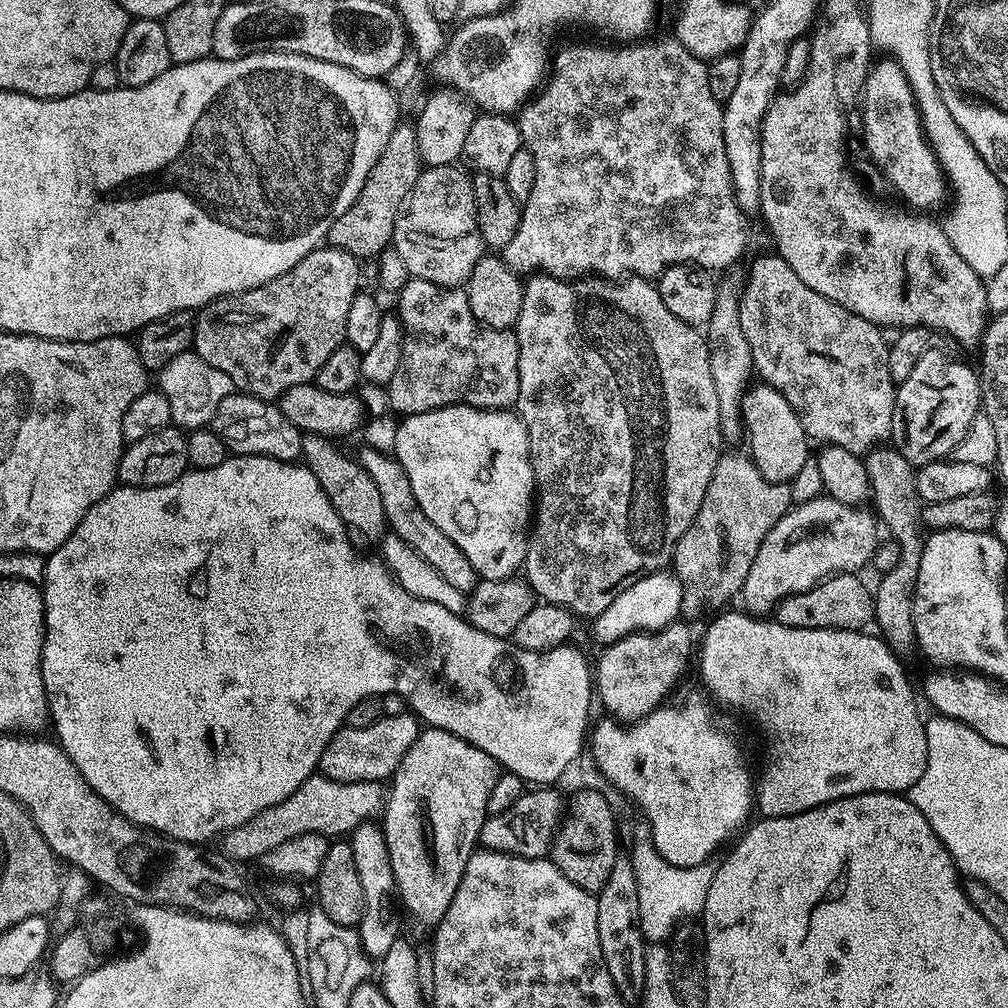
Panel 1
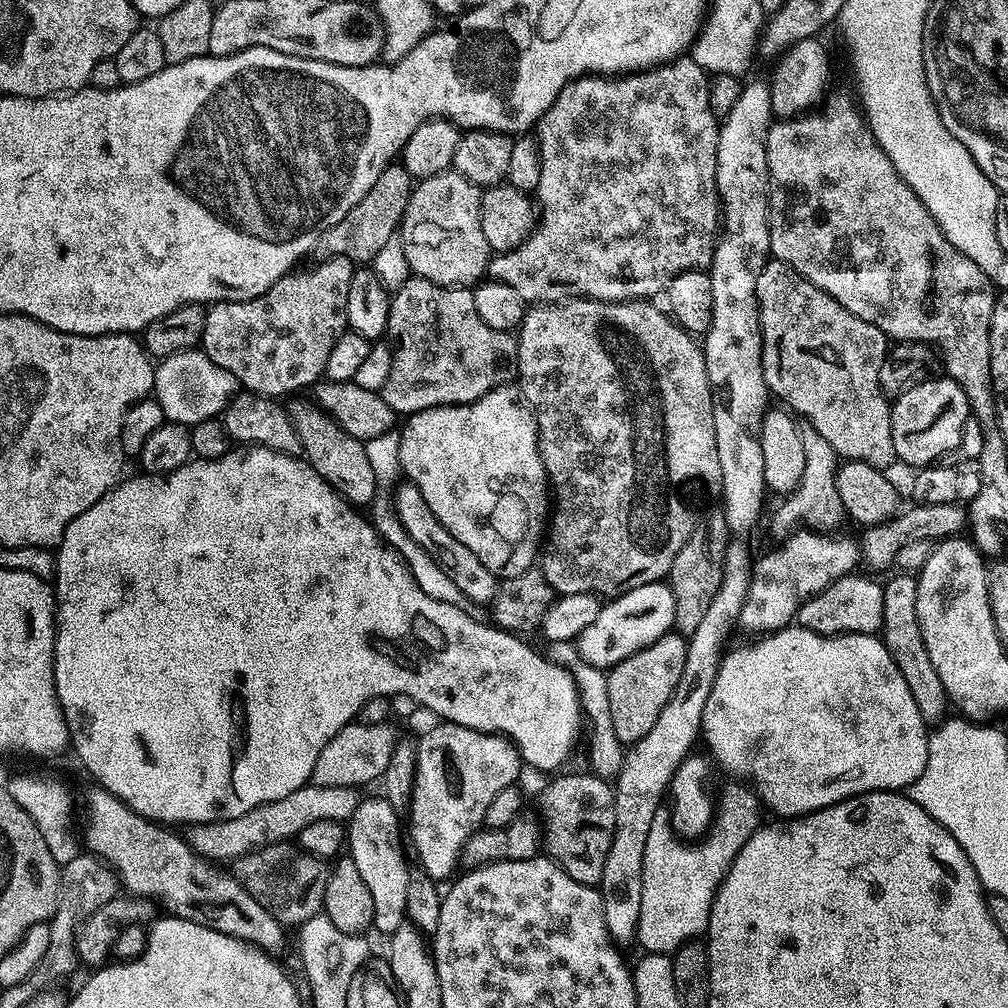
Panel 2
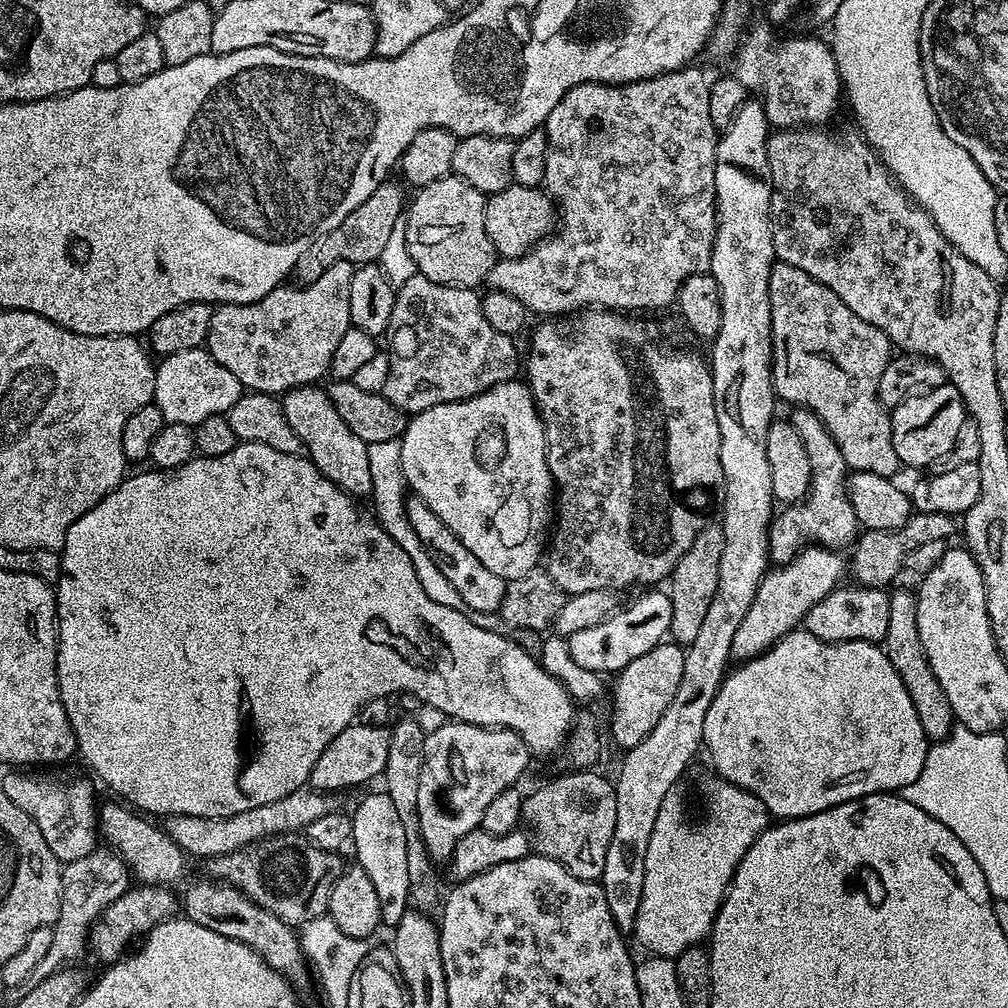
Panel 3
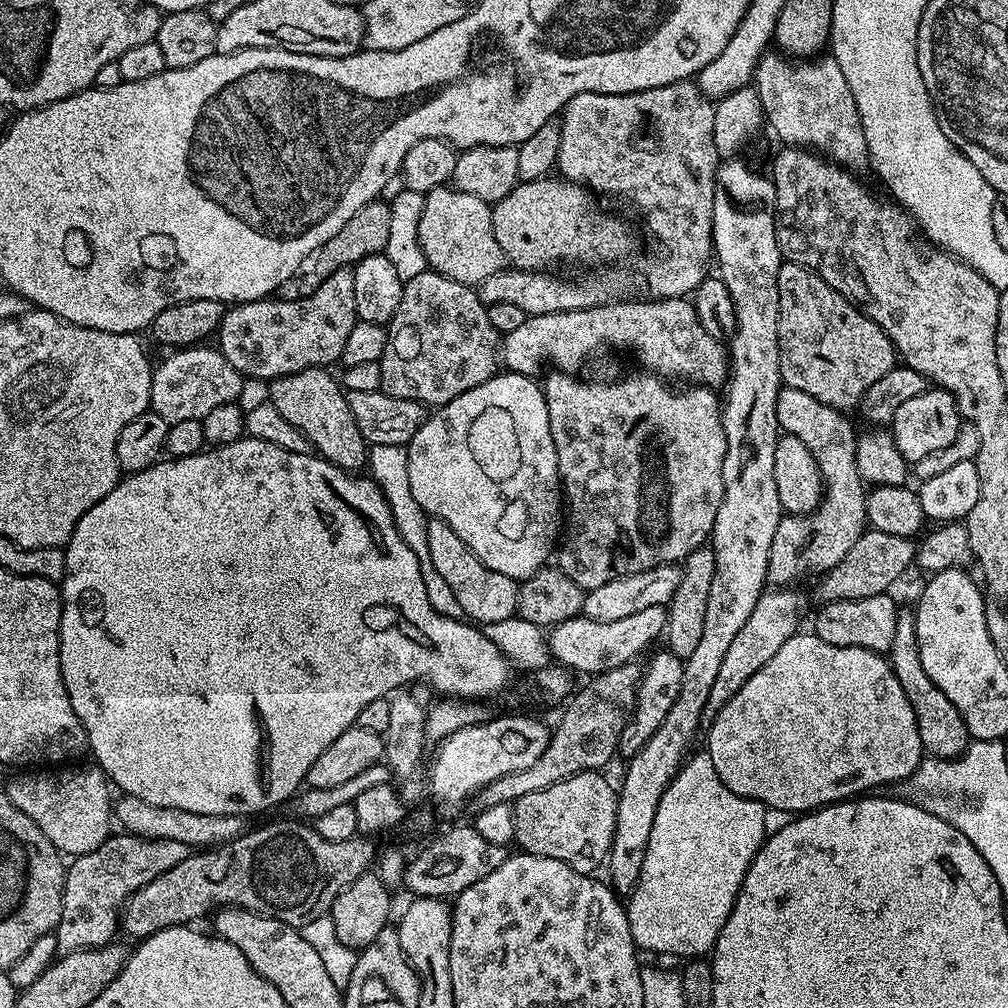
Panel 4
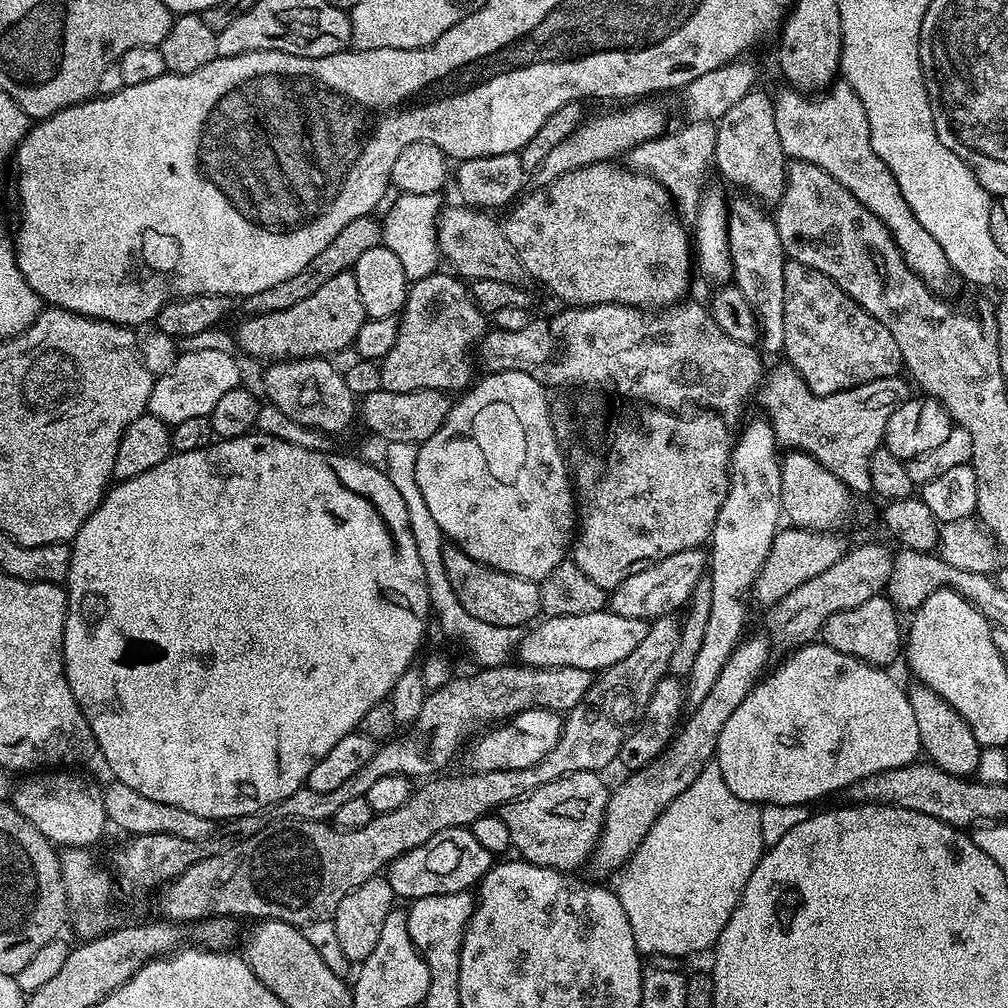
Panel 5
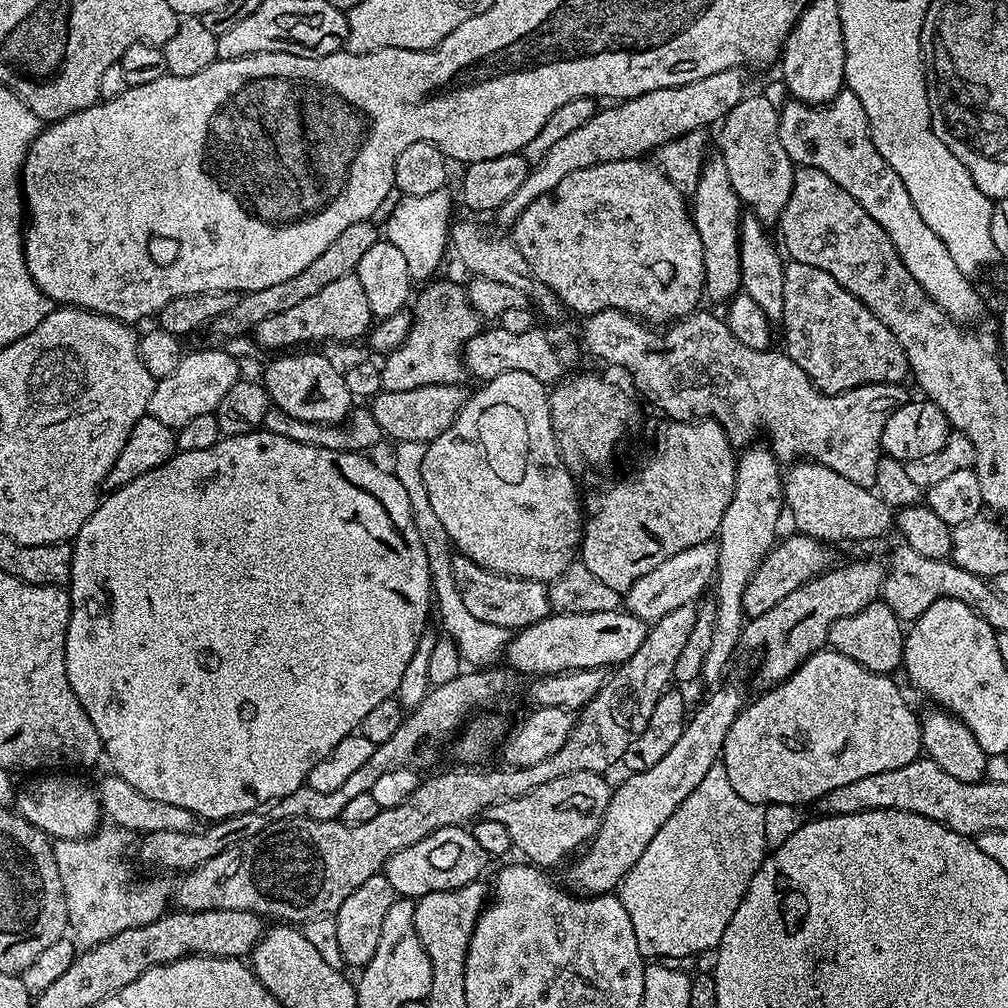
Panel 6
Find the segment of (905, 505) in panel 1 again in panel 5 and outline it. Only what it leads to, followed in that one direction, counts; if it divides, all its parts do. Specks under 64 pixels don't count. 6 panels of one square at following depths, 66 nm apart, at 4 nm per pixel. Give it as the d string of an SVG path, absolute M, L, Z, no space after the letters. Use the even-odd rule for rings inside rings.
M912 682L912 685L907 685L906 691L910 710L914 710L923 755L944 772L965 778L971 777L979 769L982 745L974 738L966 718L962 718L962 714L958 714L958 710L954 710L954 706L950 706L950 702L942 698L942 694L930 690L930 686Z

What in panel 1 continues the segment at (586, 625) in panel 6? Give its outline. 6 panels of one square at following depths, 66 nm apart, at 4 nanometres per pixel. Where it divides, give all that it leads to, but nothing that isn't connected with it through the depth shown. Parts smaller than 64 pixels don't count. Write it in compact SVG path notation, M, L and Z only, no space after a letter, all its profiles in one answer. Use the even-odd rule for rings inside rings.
M661 570L634 582L630 590L618 594L602 614L595 617L596 640L600 646L609 646L618 642L623 636L630 636L633 632L657 632L673 623L680 616L682 606L682 586L675 574L668 570Z

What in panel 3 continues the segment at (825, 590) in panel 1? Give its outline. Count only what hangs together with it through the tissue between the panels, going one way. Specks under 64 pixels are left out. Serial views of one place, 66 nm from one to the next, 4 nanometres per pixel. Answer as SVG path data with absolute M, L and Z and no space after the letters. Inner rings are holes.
M837 586L822 602L814 602L806 614L803 631L828 644L837 644L847 640L865 640L871 644L880 644L886 634L886 625L890 614L889 593L884 588L866 588Z

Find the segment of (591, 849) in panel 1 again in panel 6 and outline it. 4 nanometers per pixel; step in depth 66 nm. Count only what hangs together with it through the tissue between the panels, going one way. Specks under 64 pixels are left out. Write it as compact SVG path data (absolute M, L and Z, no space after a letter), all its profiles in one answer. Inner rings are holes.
M598 772L566 774L530 790L530 794L490 806L486 816L510 830L513 849L520 851L525 861L536 866L563 865L564 856L579 853L602 822L610 795L610 784L604 779Z

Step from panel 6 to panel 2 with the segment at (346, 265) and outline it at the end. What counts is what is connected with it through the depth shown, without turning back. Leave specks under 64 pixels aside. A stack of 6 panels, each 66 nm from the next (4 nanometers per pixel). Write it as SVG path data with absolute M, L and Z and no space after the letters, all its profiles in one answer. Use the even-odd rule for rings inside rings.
M403 163L388 164L386 170L378 174L378 182L366 190L364 197L348 211L346 218L342 218L342 222L334 222L334 226L322 234L319 251L324 251L325 257L345 256L357 265L367 265L376 257L378 250L382 250L382 246L386 246L386 242L397 235L413 187L414 178L405 170Z

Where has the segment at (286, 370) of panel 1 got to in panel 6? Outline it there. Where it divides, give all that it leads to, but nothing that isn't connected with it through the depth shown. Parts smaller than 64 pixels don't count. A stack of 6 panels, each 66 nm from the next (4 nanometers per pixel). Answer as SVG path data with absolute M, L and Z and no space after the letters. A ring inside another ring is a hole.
M353 274L328 283L324 289L318 290L318 294L297 302L291 310L282 310L282 314L274 314L274 318L258 322L254 337L256 336L257 342L264 348L292 350L297 346L307 345L304 344L307 340L356 340L359 336L361 339L373 323L370 302L366 302L362 282L358 282Z

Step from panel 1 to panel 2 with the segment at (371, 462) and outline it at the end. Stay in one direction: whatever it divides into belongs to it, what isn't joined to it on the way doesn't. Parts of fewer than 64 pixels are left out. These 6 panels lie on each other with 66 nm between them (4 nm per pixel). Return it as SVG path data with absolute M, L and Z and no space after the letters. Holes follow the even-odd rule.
M400 482L395 485L394 490L396 492L391 493L392 509L396 512L398 522L406 528L406 534L410 534L410 538L414 538L414 542L418 542L418 546L422 546L422 550L426 550L426 554L430 554L430 558L438 562L446 578L450 578L450 582L454 582L454 586L458 586L458 590L462 590L462 594L466 594L466 598L470 598L473 605L487 605L496 593L498 578L490 574L490 570L486 570L486 566L478 562L474 553L467 546L462 546L462 542L458 542L458 538L454 538L454 534L450 534L450 530L446 530L442 522L438 522L438 518L434 518L418 486L411 482Z

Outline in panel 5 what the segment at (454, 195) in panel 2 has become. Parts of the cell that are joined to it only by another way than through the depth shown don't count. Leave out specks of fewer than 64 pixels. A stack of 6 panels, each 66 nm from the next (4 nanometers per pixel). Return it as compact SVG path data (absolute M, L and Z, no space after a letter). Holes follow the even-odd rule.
M471 206L459 207L445 207L436 221L436 245L440 248L443 263L445 265L449 264L453 268L449 269L457 277L463 278L468 282L473 280L519 281L521 279L519 276L522 276L520 259L518 258L518 254L514 254L510 242L506 242L506 234L504 233L503 227L498 223L498 220L492 217L495 215Z

